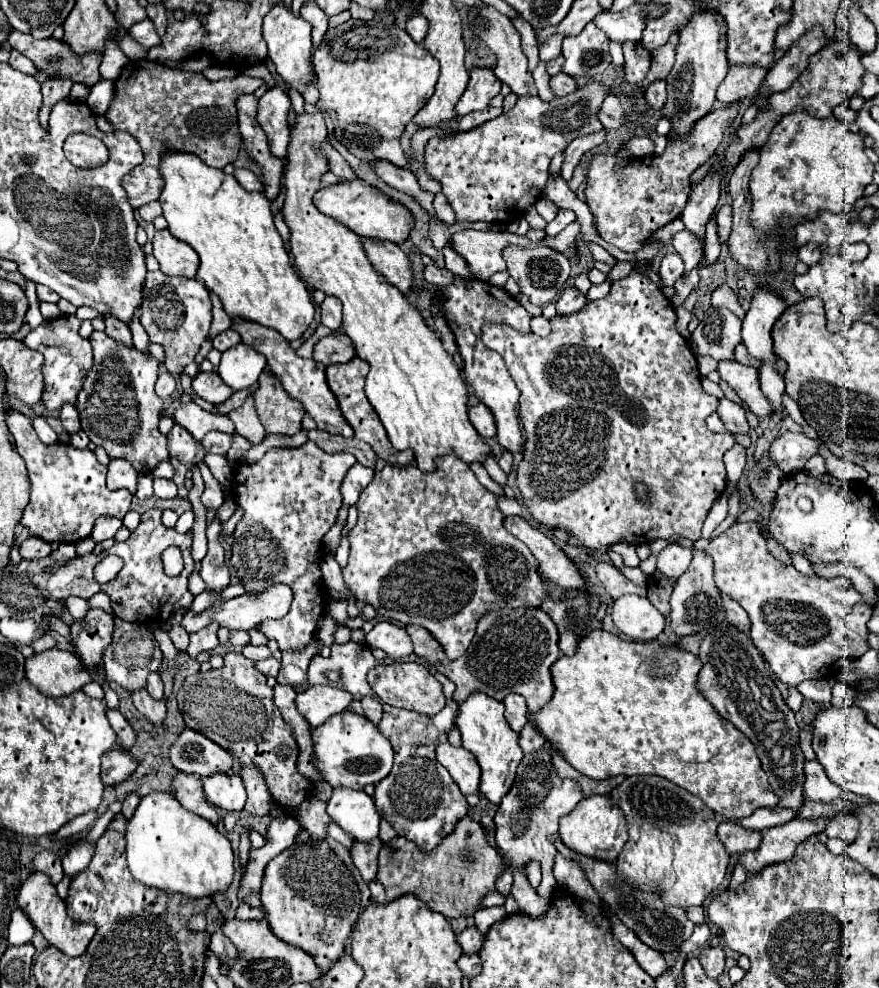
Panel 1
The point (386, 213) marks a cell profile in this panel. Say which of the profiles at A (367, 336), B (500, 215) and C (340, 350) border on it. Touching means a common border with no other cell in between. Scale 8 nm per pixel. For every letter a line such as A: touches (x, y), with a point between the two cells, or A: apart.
A: touches (333, 218)
B: apart
C: apart

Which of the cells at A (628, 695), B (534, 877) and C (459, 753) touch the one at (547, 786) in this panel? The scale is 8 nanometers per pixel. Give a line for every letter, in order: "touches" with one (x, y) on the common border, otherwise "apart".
A: touches (554, 743)
B: touches (540, 869)
C: apart

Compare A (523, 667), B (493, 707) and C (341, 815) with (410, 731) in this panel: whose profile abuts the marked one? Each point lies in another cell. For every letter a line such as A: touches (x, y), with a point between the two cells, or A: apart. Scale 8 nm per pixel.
A: touches (453, 684)
B: touches (455, 715)
C: touches (376, 808)

